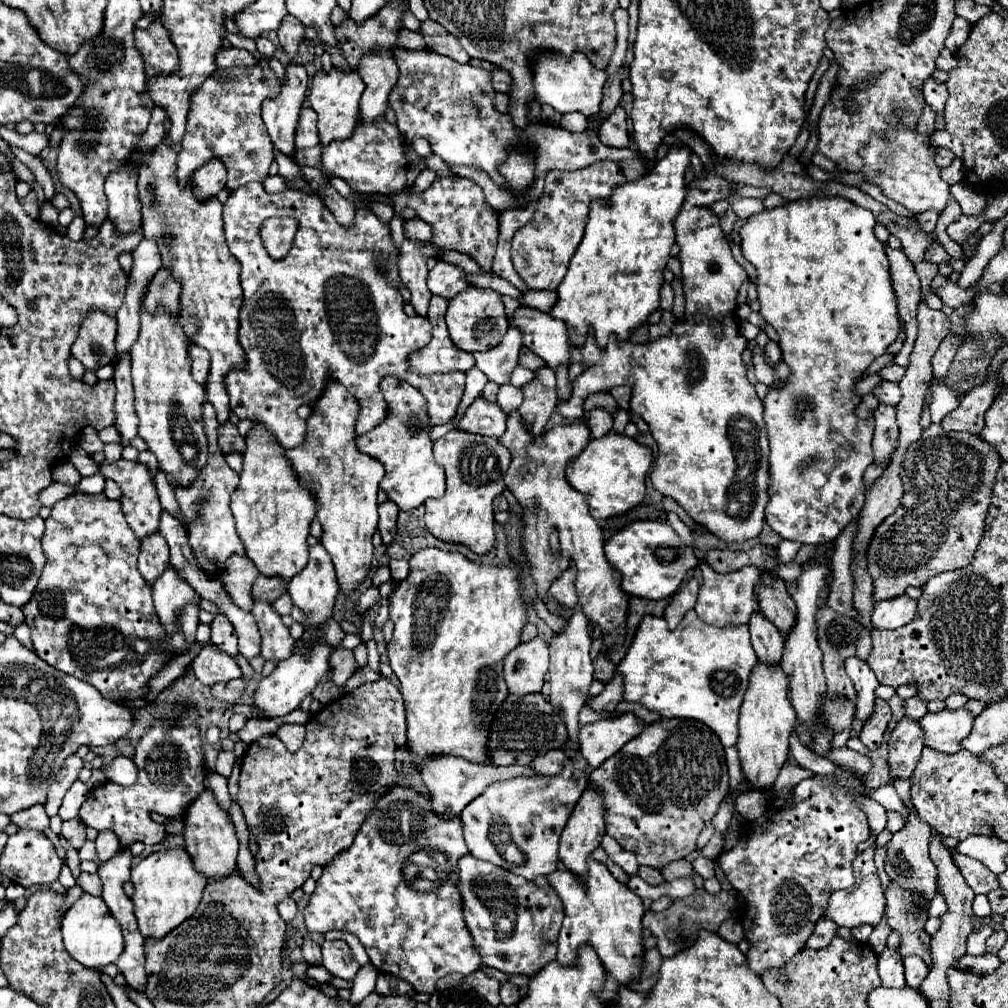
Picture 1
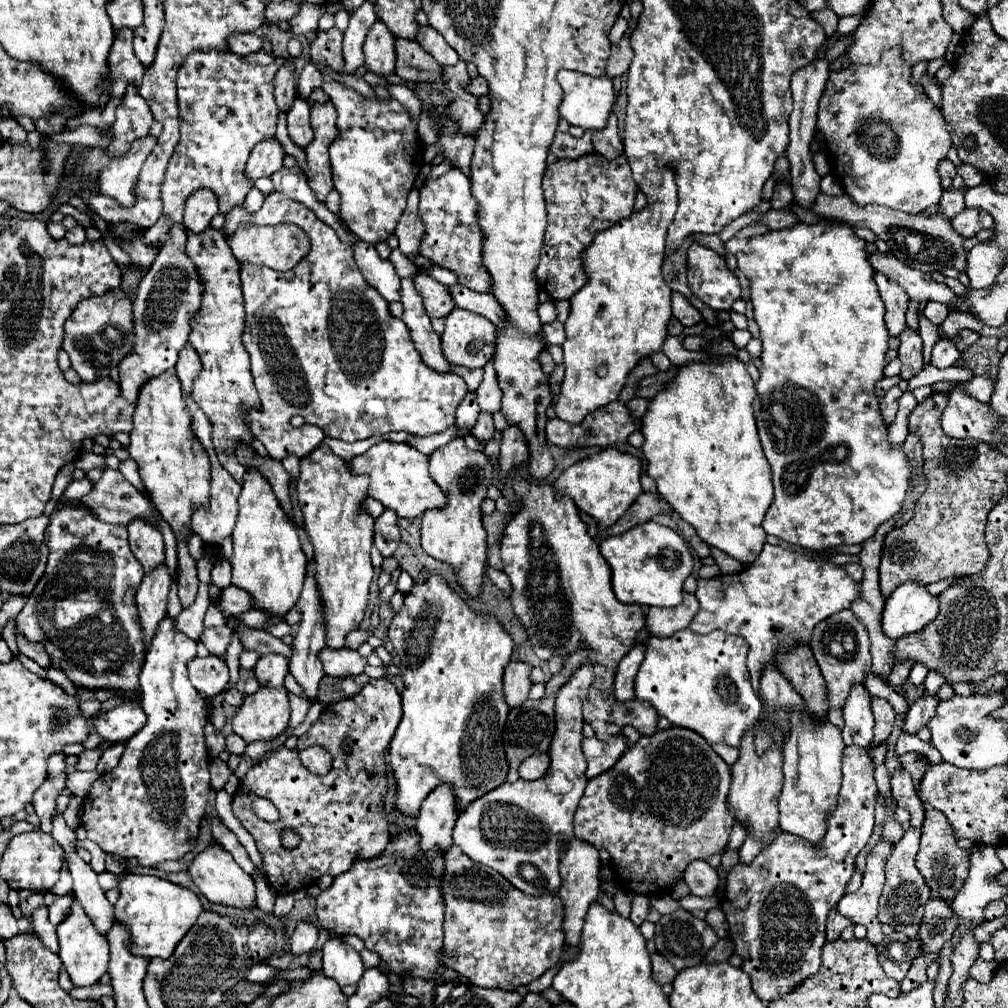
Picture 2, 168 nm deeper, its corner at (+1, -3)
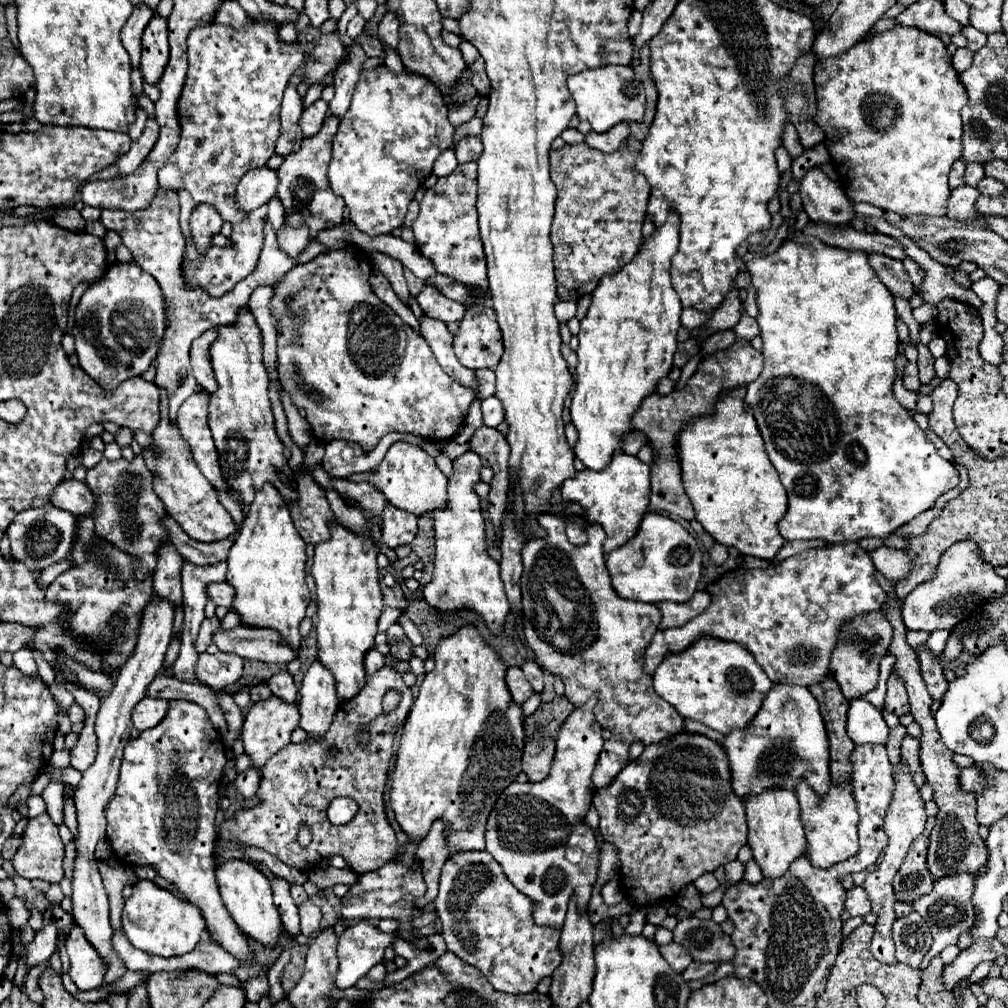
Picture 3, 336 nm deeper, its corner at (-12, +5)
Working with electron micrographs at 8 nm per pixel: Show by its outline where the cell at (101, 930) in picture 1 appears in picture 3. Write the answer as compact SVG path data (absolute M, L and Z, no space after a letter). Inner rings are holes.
M74 926L70 938L66 940L66 952L70 958L70 978L78 986L78 990L92 990L100 986L104 980L104 962L96 954L96 950L84 938L84 932Z

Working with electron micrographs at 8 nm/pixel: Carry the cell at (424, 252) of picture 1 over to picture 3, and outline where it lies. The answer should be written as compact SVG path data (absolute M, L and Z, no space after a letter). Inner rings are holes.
M424 316L422 322L420 322L420 330L422 330L424 340L432 348L438 364L442 366L442 370L450 378L454 378L458 384L468 386L474 392L478 392L478 382L476 382L476 376L474 376L474 370L470 370L470 368L466 368L458 362L454 348L452 348L452 334L448 332L446 324L440 322L440 320L432 320L432 318Z

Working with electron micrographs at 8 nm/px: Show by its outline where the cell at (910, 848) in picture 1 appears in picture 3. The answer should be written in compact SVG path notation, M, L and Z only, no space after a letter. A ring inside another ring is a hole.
M906 734L904 740L902 740L902 748L900 748L900 752L902 752L902 758L906 760L906 764L908 764L910 772L912 772L912 776L914 776L916 786L922 786L922 784L926 782L926 776L924 776L922 766L920 766L918 750L920 750L920 740L914 738L914 736L910 736L910 734Z

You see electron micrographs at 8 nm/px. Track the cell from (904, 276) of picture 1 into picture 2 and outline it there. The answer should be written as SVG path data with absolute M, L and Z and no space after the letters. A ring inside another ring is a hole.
M905 326L901 332L901 346L897 350L897 358L901 360L901 378L909 380L923 368L923 342L919 336L919 330L913 330Z

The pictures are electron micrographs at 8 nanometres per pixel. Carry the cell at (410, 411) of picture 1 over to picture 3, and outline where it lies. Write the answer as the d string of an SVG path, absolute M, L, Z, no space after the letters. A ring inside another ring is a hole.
M394 442L390 446L390 450L386 452L386 458L382 460L380 468L376 468L376 474L374 472L352 474L348 480L350 482L362 482L362 480L372 482L380 492L384 492L386 500L392 506L396 506L400 510L406 510L414 516L422 516L426 512L444 508L446 498L448 498L448 492L446 492L448 480L438 470L434 458L428 456L422 448L418 448L414 444L406 444L406 442Z

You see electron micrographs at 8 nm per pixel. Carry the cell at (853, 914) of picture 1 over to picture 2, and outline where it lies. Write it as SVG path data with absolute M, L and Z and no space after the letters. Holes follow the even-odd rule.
M879 842L867 854L867 866L863 874L863 884L857 892L845 894L837 910L847 916L853 924L867 926L867 940L871 944L881 944L885 934L881 930L881 922L877 918L879 912L879 896L883 894L885 886L885 860L891 854L891 844Z

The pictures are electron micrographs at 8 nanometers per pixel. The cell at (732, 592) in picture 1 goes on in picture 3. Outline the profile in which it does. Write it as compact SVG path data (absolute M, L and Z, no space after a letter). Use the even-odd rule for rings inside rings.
M856 542L804 550L802 554L790 556L784 562L780 562L780 566L768 570L748 570L748 568L732 570L708 586L712 600L710 606L700 616L696 616L694 620L690 620L680 628L668 628L656 632L644 656L646 672L652 674L654 668L660 666L668 654L686 650L702 636L712 636L718 640L742 644L754 656L760 668L768 674L768 678L776 684L800 684L806 688L812 684L820 684L828 676L830 656L832 650L836 648L842 624L866 612L880 610L886 600L886 594L880 588L874 572L876 568L872 564L870 552L862 550Z

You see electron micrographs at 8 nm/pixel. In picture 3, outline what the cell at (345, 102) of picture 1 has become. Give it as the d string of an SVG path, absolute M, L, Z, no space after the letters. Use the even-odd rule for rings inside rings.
M328 116L324 120L320 132L316 136L304 138L300 150L286 156L286 160L282 162L282 166L278 170L280 184L278 184L276 196L286 210L284 224L294 226L294 228L306 224L312 238L316 238L320 230L334 228L342 222L344 202L332 194L332 190L328 186L328 176L326 176L328 164L332 160L332 140L336 136L336 130L338 130L338 118Z

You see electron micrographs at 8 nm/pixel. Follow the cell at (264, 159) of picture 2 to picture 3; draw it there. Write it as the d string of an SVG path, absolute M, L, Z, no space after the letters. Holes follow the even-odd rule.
M266 166L254 168L252 172L246 172L236 188L236 200L244 212L252 212L260 206L264 206L278 188L278 174Z

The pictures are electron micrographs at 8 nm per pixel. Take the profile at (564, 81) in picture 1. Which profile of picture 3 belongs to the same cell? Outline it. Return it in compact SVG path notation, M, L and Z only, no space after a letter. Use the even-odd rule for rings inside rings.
M602 66L584 70L567 79L568 90L576 102L576 116L590 122L594 132L606 132L620 122L642 122L646 110L646 94L640 78L630 66Z

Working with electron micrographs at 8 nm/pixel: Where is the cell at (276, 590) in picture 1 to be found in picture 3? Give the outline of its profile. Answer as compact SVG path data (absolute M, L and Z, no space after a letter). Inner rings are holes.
M228 582L210 584L210 586L208 586L208 596L212 598L212 602L214 602L216 606L226 606L226 608L230 608L232 596L234 596L234 588L230 588Z

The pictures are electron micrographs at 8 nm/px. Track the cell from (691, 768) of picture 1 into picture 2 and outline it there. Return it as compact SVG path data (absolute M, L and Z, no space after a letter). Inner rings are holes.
M679 726L657 730L651 736L641 736L611 770L589 780L575 812L575 834L597 848L607 848L611 852L613 870L621 888L639 894L663 892L683 874L691 860L707 860L711 854L725 850L735 820L727 806L729 786L731 768L703 736Z

